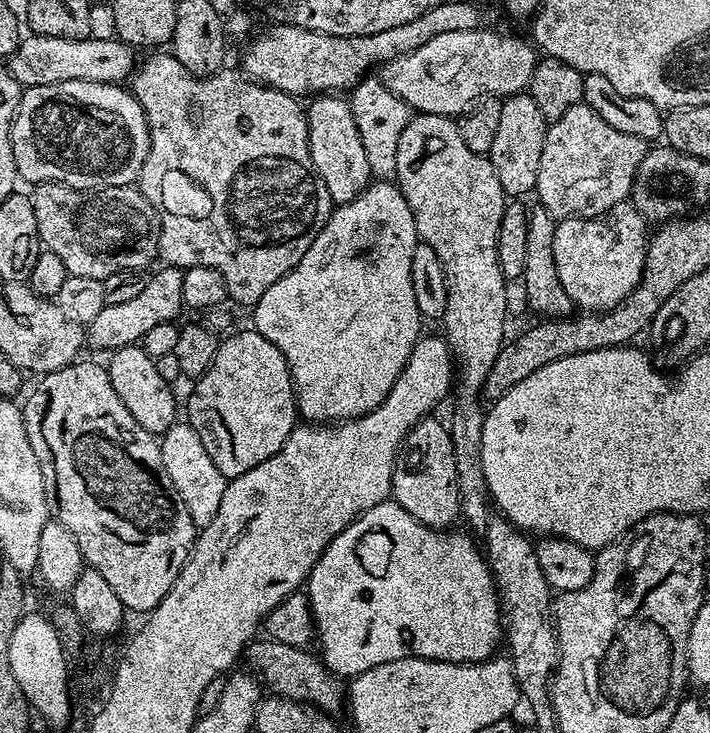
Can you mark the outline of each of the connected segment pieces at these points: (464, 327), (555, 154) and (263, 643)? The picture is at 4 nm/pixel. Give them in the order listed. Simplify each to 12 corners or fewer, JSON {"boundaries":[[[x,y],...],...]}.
{"boundaries":[[[413,115],[394,180],[444,267],[460,514],[483,534],[481,400],[506,343],[506,197],[451,116]],[[590,105],[548,124],[539,207],[557,221],[631,197],[649,145]],[[277,640],[245,647],[271,695],[336,714],[345,681],[319,655]]]}

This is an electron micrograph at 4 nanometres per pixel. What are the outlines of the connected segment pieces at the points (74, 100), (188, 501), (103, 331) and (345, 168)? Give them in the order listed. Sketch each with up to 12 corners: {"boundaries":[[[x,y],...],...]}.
{"boundaries":[[[127,87],[24,88],[12,120],[29,185],[127,188],[150,150]],[[186,422],[159,437],[162,466],[198,526],[226,478]],[[160,266],[127,302],[105,304],[86,344],[105,354],[185,311],[183,271]],[[351,103],[307,105],[310,158],[333,205],[373,183]]]}

